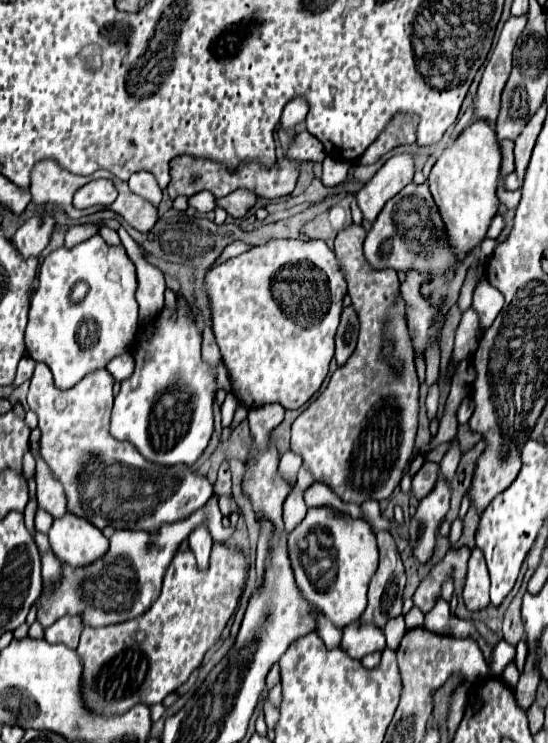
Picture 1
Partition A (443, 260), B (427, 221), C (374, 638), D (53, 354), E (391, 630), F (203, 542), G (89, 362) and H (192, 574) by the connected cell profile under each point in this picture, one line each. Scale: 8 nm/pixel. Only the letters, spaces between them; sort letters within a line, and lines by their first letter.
A B
C
D G
E
F
H

